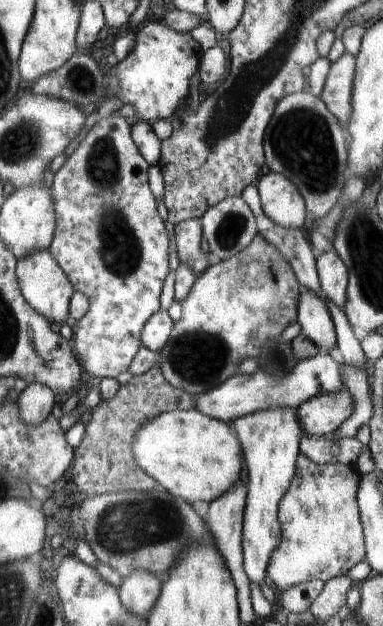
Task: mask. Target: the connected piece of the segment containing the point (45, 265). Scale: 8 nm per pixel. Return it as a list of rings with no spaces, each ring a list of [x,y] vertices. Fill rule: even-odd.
[[[48,250],[38,251],[26,259],[16,261],[17,280],[26,301],[37,313],[43,315],[51,324],[65,324],[68,319],[68,306],[74,293],[72,284],[66,279],[57,262]]]

